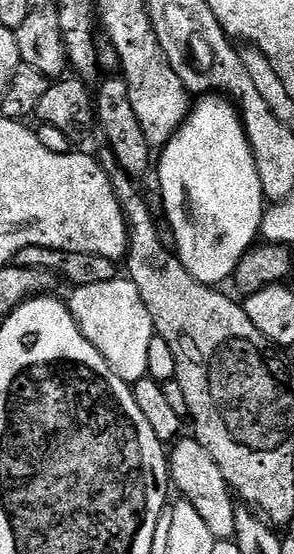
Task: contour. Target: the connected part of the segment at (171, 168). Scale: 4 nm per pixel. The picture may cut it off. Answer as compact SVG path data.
M204 95L197 101L200 102L191 106L182 128L163 146L161 153L164 154L161 157L159 154L160 193L164 196L164 209L168 212L172 233L176 236L176 256L198 283L220 287L227 277L229 280L235 274L244 254L257 244L266 212L266 198L237 106L224 95Z

